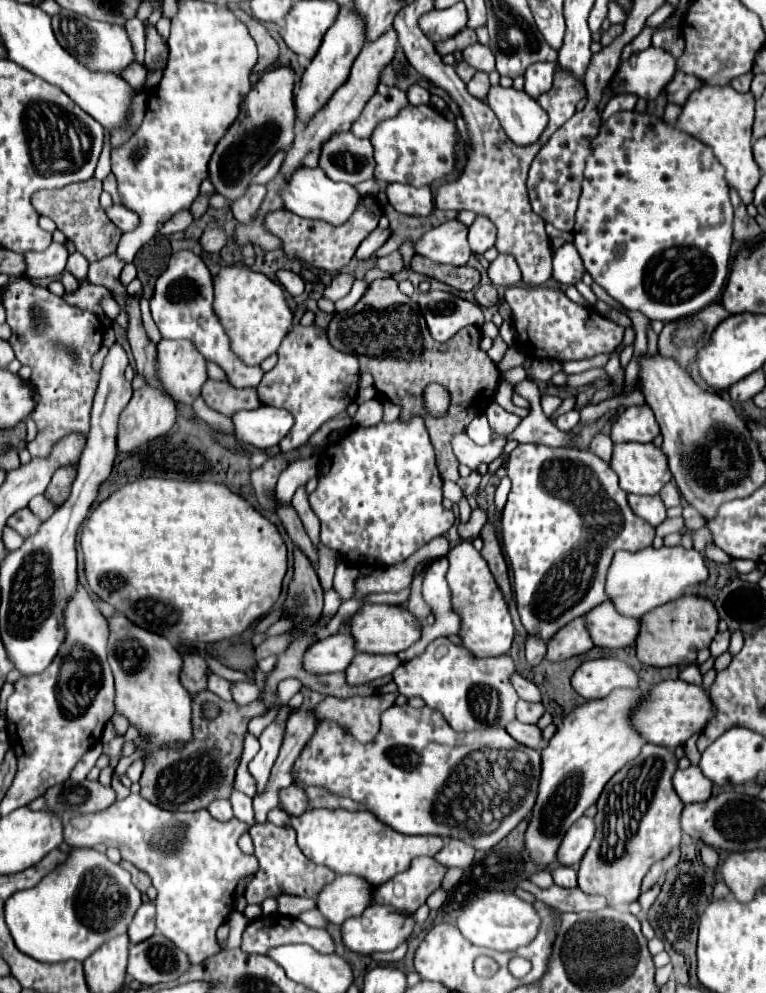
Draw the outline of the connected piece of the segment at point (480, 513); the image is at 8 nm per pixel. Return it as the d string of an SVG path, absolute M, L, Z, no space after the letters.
M482 509L473 510L471 517L465 524L458 525L458 533L462 540L478 536L488 520L488 514Z

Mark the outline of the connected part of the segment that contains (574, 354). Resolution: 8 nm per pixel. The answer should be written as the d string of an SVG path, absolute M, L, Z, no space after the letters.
M510 286L504 288L504 300L512 310L516 344L532 358L554 358L560 362L594 358L596 354L614 352L624 336L622 326L596 312L588 312L588 308L574 304L566 294L554 294L546 286Z

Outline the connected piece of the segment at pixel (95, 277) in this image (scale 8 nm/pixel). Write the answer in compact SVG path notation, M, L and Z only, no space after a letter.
M110 254L110 256L90 264L88 280L92 284L100 284L100 286L104 286L104 288L108 288L112 292L114 300L120 306L120 314L116 318L116 324L120 324L124 330L128 330L128 312L126 312L128 292L126 292L126 286L120 282L122 268L124 268L124 262L118 260L114 254Z

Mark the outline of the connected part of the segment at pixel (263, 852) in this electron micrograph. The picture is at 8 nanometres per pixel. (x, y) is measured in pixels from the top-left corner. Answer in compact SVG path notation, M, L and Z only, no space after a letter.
M266 820L264 824L252 826L250 834L256 844L256 858L260 864L258 872L254 874L254 878L250 880L250 884L246 886L246 892L244 892L244 896L250 904L262 904L264 898L278 896L278 894L294 894L294 896L312 898L320 892L320 888L324 888L326 884L330 884L336 878L336 874L330 868L318 866L302 854L302 850L296 844L294 828L278 828Z

